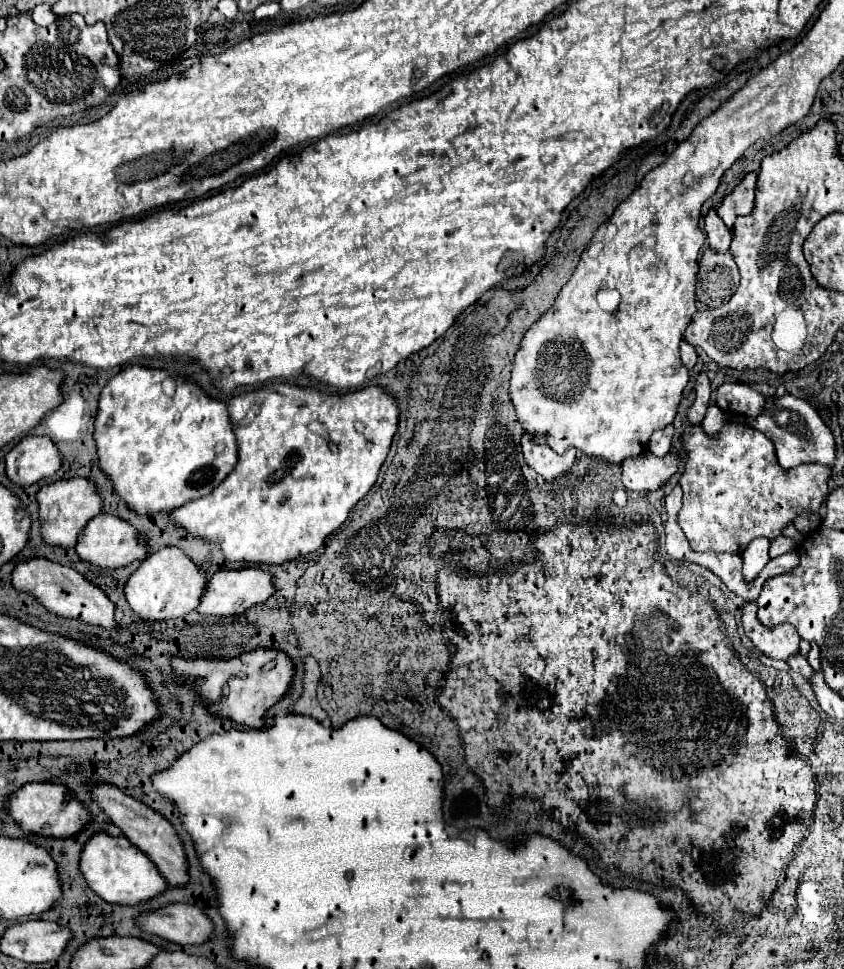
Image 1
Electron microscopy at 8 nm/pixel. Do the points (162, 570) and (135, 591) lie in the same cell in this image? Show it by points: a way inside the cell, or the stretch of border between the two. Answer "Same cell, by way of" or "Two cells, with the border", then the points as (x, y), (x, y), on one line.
Same cell, by way of (159, 583)

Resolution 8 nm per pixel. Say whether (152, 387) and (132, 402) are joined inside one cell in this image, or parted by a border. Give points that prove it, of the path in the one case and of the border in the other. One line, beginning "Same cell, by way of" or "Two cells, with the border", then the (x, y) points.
Same cell, by way of (144, 397)

